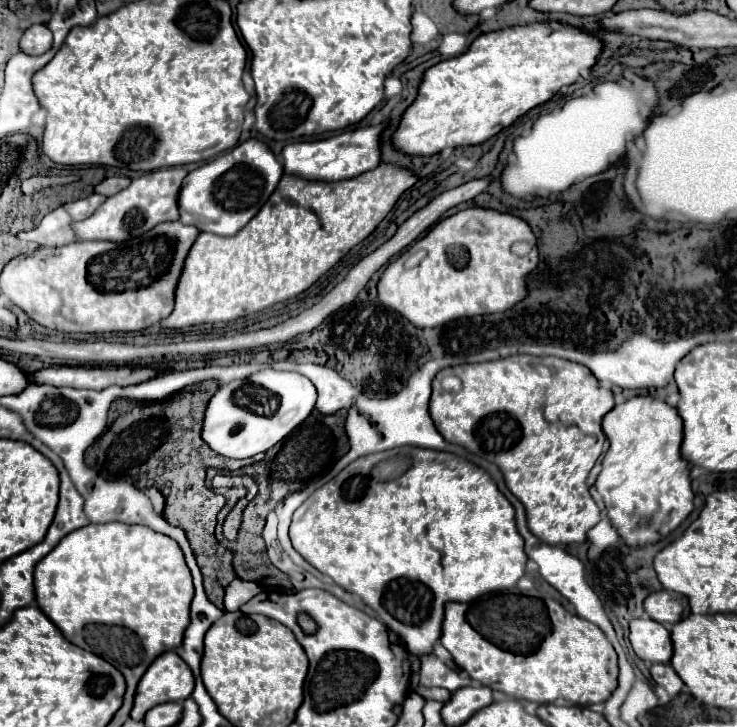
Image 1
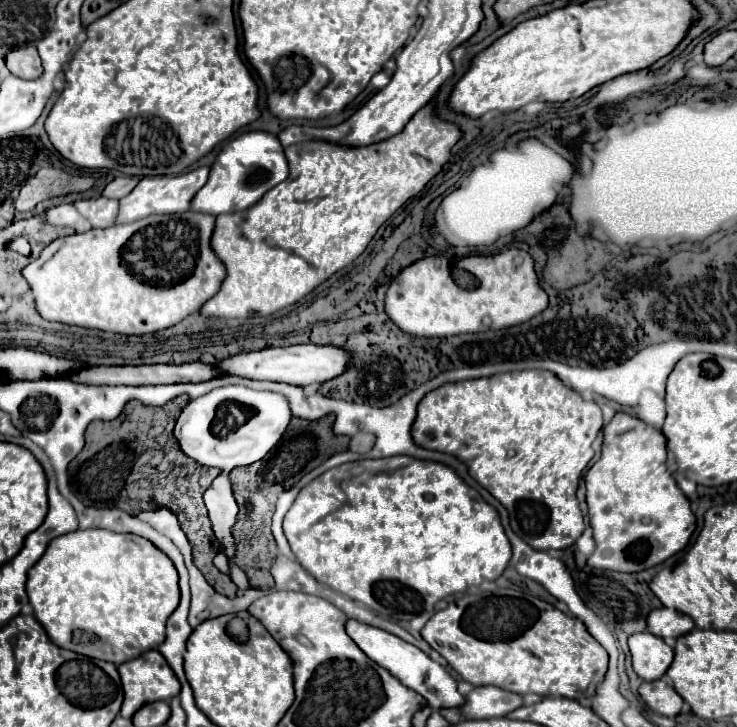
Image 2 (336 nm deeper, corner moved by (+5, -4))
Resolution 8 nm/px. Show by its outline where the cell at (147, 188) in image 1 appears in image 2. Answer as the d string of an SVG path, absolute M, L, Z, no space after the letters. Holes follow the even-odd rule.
M200 166L196 170L178 174L178 176L144 176L138 186L120 200L120 214L116 224L126 224L126 222L134 222L140 218L146 218L150 214L176 214L176 212L186 212L190 208L192 198L196 196L196 192L206 184L208 180L208 166Z

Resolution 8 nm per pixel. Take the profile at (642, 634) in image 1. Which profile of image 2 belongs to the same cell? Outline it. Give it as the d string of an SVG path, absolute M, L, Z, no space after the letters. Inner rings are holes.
M650 632L632 634L628 638L630 654L632 654L632 668L642 680L656 680L666 674L672 664L674 650Z

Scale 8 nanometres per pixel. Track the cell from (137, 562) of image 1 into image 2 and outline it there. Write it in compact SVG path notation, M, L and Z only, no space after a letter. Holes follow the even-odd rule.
M102 528L74 530L54 538L36 566L28 572L26 592L36 620L44 626L56 646L82 656L106 660L116 666L138 658L142 652L154 650L164 642L166 620L180 600L176 568L162 550L156 550L156 546L152 546L146 538Z

